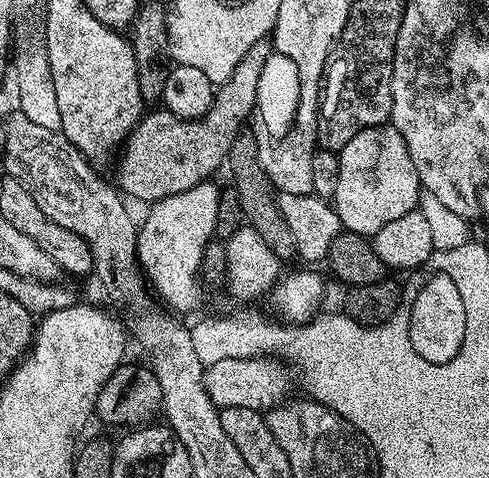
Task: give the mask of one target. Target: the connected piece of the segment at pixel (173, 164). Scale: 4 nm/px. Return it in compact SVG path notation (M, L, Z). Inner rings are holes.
M269 42L252 45L242 53L240 65L232 69L232 77L214 92L214 104L198 119L181 119L165 109L154 109L143 117L121 148L122 160L118 163L117 186L123 196L140 199L153 205L172 193L184 193L196 185L207 182L218 166L230 157L232 141L243 134L246 118L256 111L259 90L263 86L263 66L272 53Z

